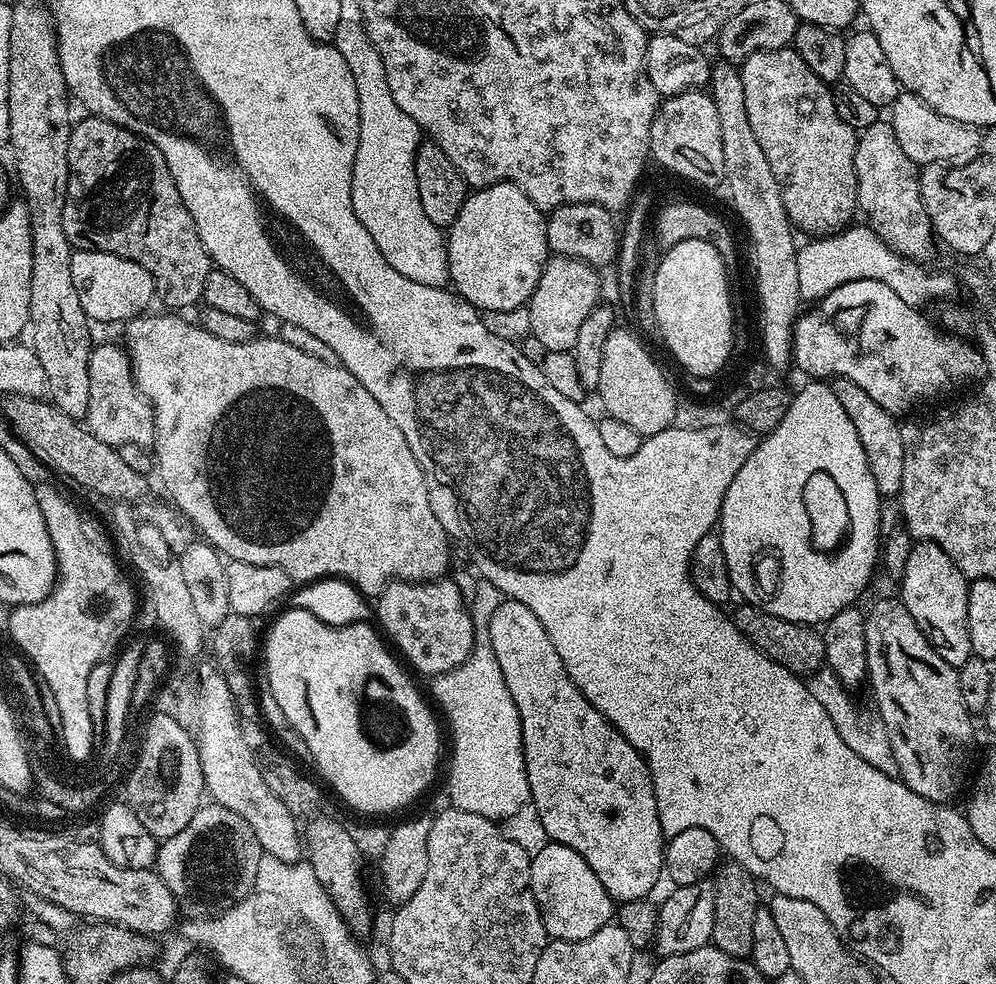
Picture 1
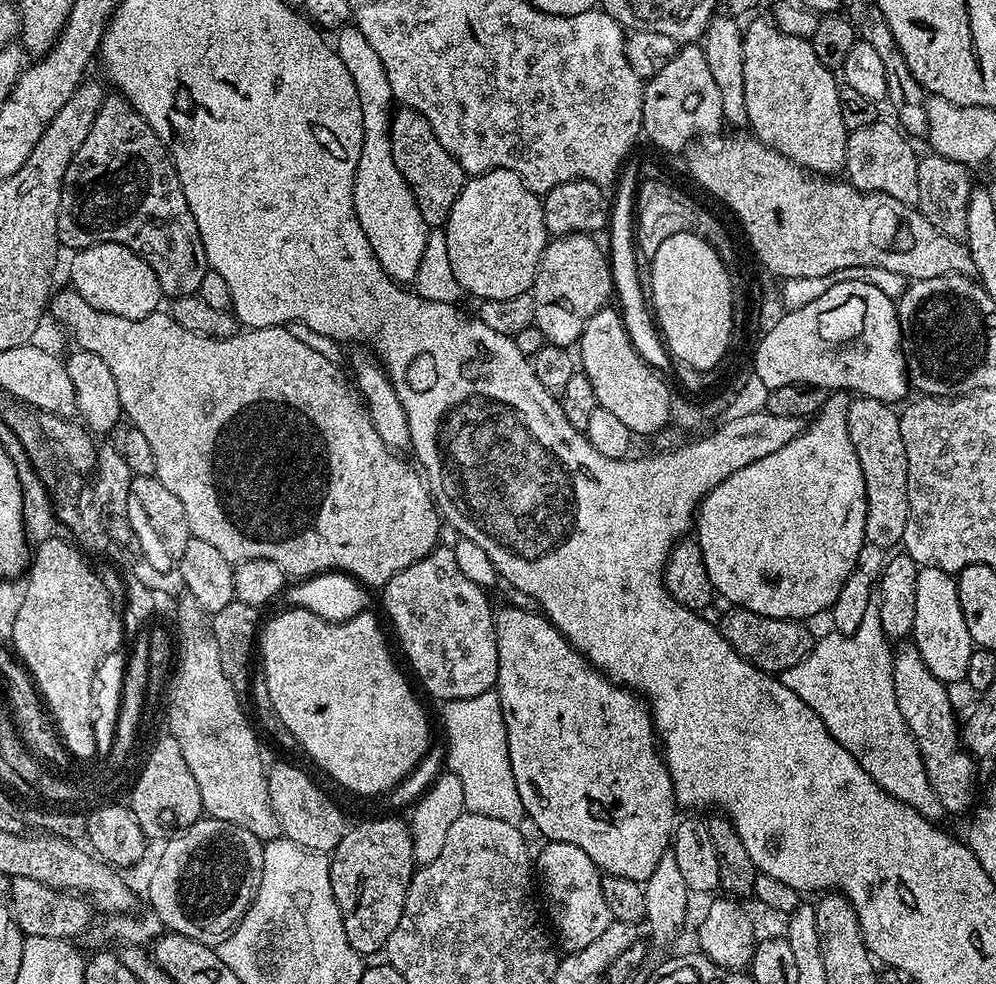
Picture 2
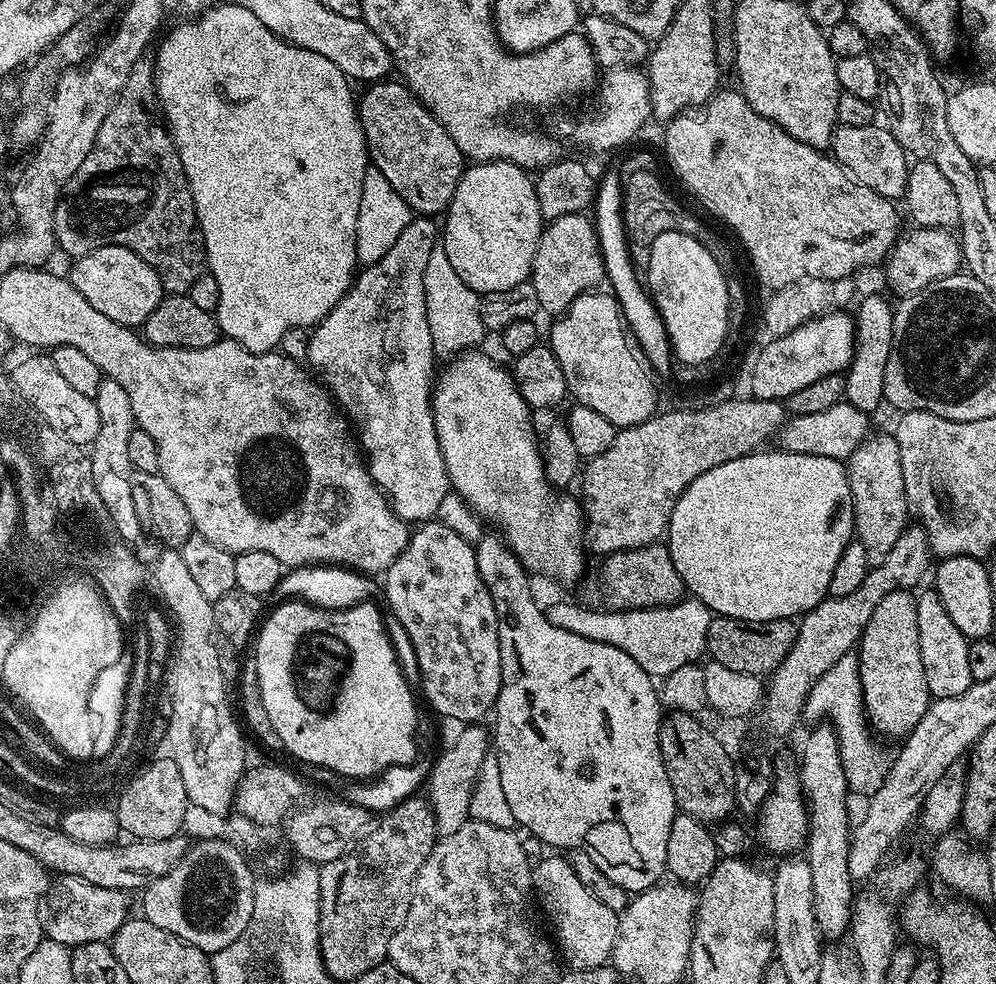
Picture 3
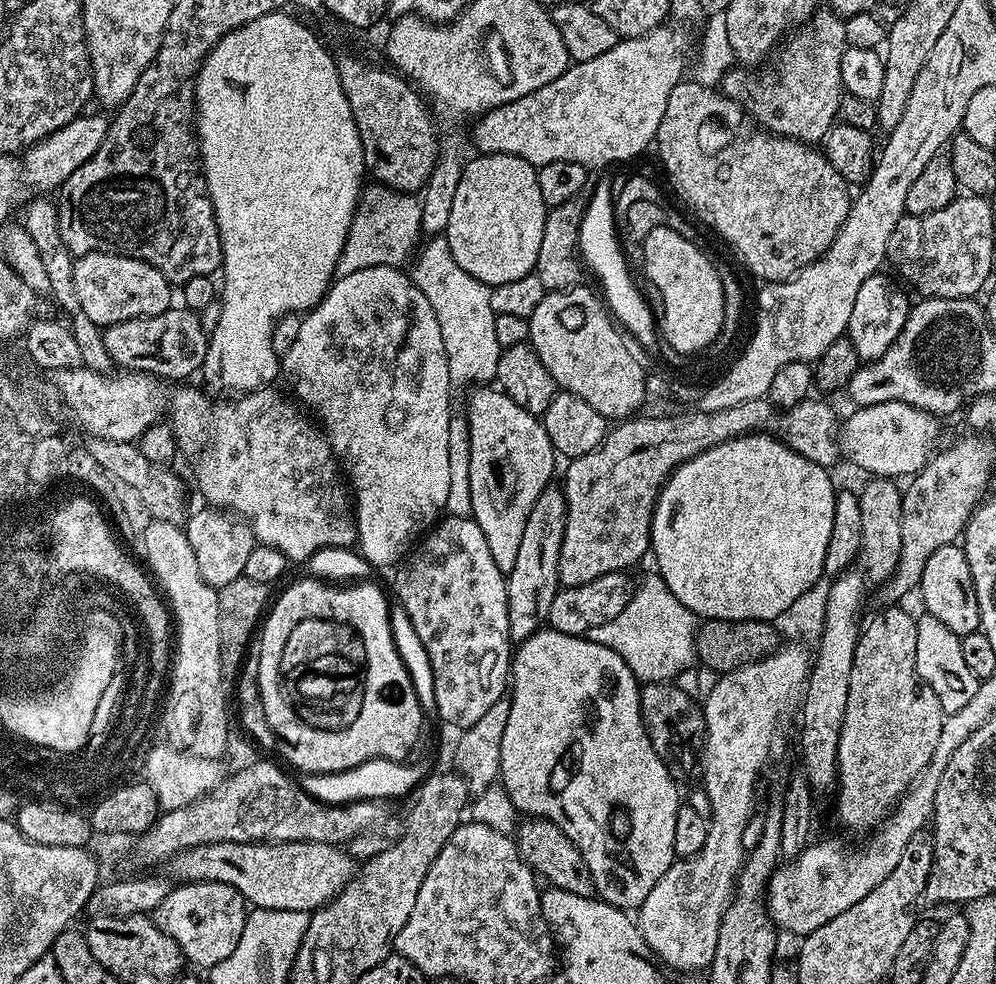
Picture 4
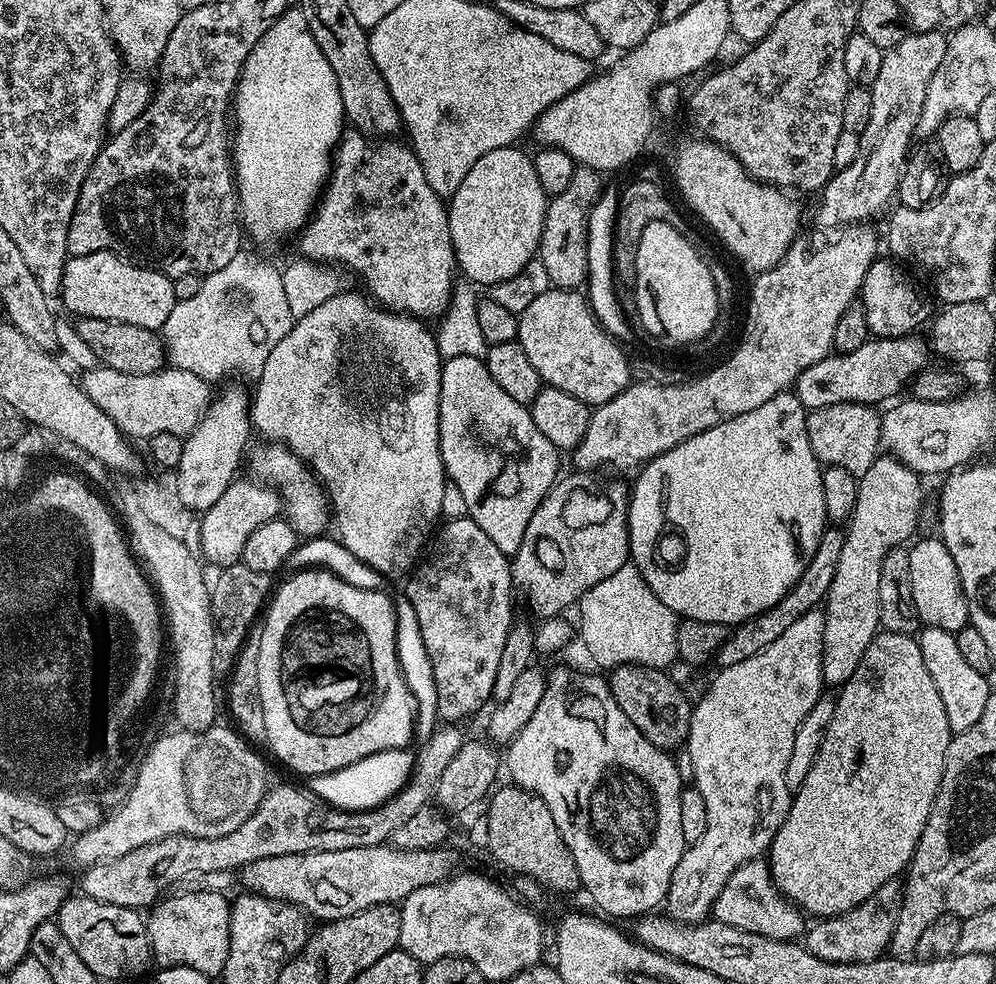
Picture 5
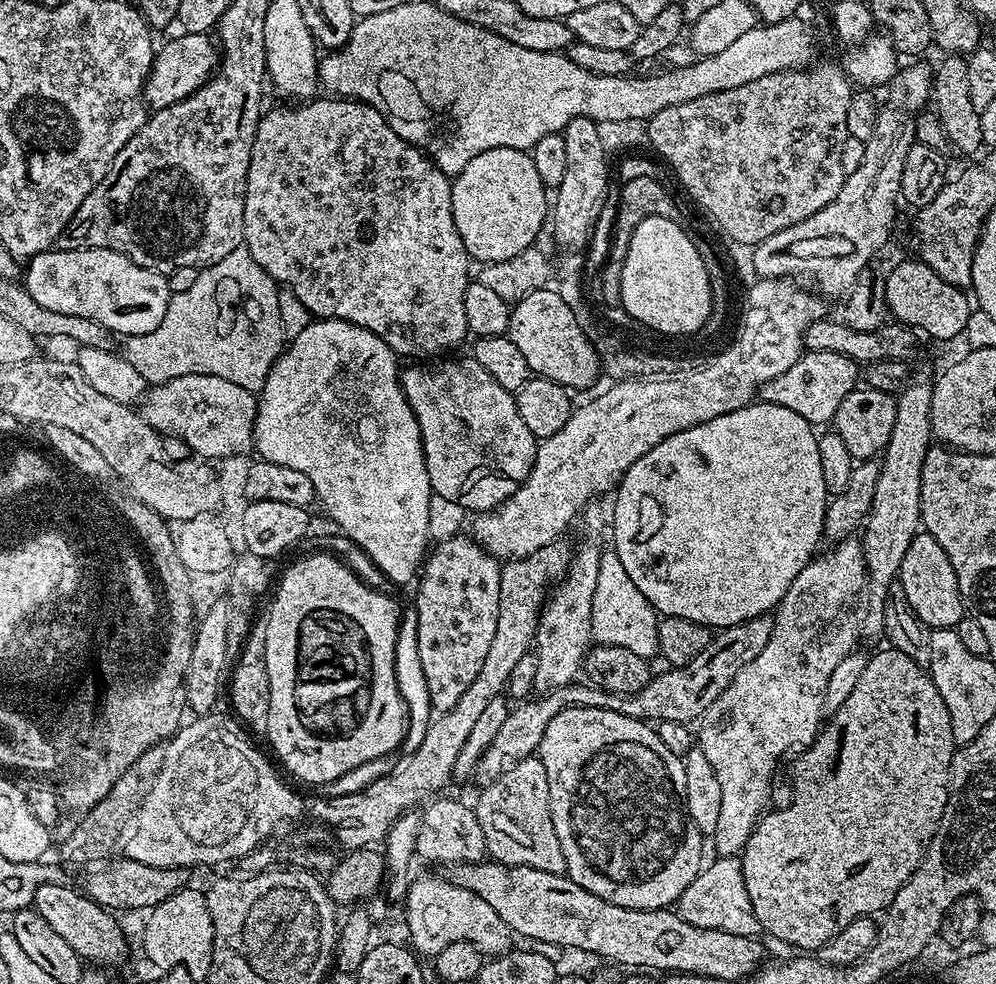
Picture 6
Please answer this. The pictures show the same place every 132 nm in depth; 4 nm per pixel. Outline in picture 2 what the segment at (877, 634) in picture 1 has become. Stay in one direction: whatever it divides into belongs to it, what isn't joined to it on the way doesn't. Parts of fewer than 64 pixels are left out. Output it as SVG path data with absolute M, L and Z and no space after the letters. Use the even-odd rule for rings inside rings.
M912 642L901 643L895 649L892 657L892 678L898 710L902 710L902 718L906 718L906 726L918 746L930 786L938 802L942 802L945 813L967 813L973 807L972 787L976 784L976 768L972 765L973 757L962 747L958 720L956 724L956 716L952 713L952 700L948 697L949 685L943 684L941 680L934 678L934 674L930 674L926 662L922 662L922 654L918 654L916 645Z

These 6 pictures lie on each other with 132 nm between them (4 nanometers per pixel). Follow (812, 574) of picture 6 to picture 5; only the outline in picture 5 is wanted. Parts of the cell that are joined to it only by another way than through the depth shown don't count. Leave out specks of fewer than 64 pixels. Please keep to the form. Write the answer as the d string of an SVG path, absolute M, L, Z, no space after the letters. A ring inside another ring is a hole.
M817 610L802 614L802 618L798 618L798 622L792 623L776 641L770 642L770 646L766 646L766 650L762 650L762 654L754 654L754 658L746 658L746 662L734 662L734 666L720 668L717 671L717 676L709 682L704 697L700 701L698 699L695 701L690 718L690 730L686 737L686 743L688 743L686 744L686 751L690 754L690 759L693 762L694 787L706 801L706 831L702 833L702 838L698 838L698 842L685 847L682 858L674 870L674 878L670 878L666 912L671 919L685 924L699 924L709 919L714 902L718 898L718 894L722 894L722 886L726 886L730 874L734 874L734 870L738 870L738 866L742 866L742 862L763 857L771 848L774 834L782 826L782 822L792 805L794 792L786 782L786 766L790 766L790 750L794 750L794 734L798 734L798 726L802 722L802 718L806 718L806 714L810 714L810 710L814 710L814 702L820 700L826 688L822 674L825 630L826 622L824 621L823 611Z

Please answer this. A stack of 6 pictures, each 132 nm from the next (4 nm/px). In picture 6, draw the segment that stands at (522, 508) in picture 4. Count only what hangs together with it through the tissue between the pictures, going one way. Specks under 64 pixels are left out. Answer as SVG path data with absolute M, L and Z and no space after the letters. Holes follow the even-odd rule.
M444 358L439 362L416 362L413 363L416 364L413 368L405 367L400 374L400 385L404 388L404 396L408 399L408 405L414 410L414 414L418 418L418 426L420 427L422 442L424 443L426 472L430 474L430 486L432 487L433 493L442 498L456 500L469 513L479 514L490 512L502 502L506 502L506 498L510 498L514 494L514 490L530 474L530 470L534 466L538 441L534 434L530 434L530 429L526 426L526 422L522 422L522 418L518 414L518 406L516 405L516 398L513 393L508 392L502 386L498 386L498 382L494 382L494 378L490 378L490 374L486 374L486 370L482 370L482 366L478 366L476 360L471 358L465 358L465 360L448 359L452 358Z

